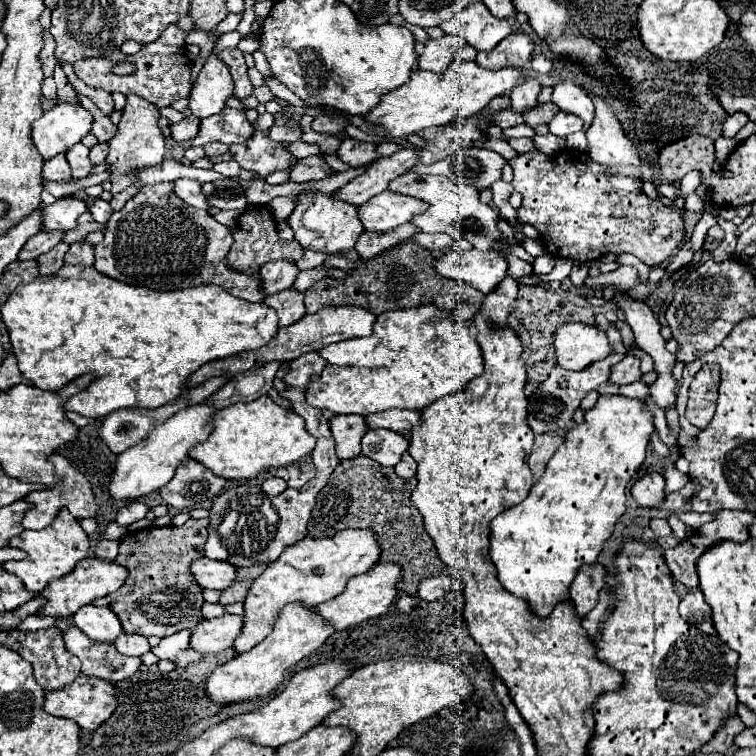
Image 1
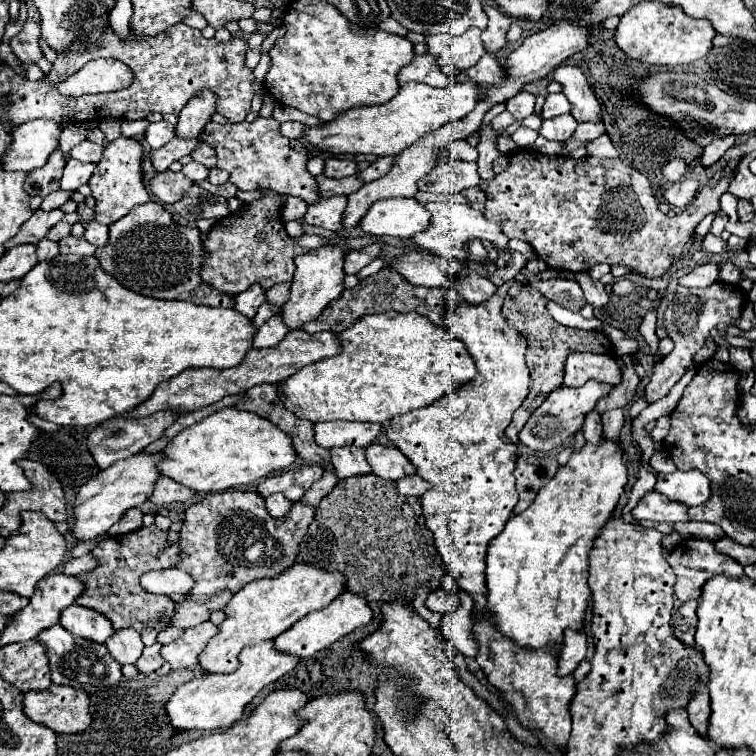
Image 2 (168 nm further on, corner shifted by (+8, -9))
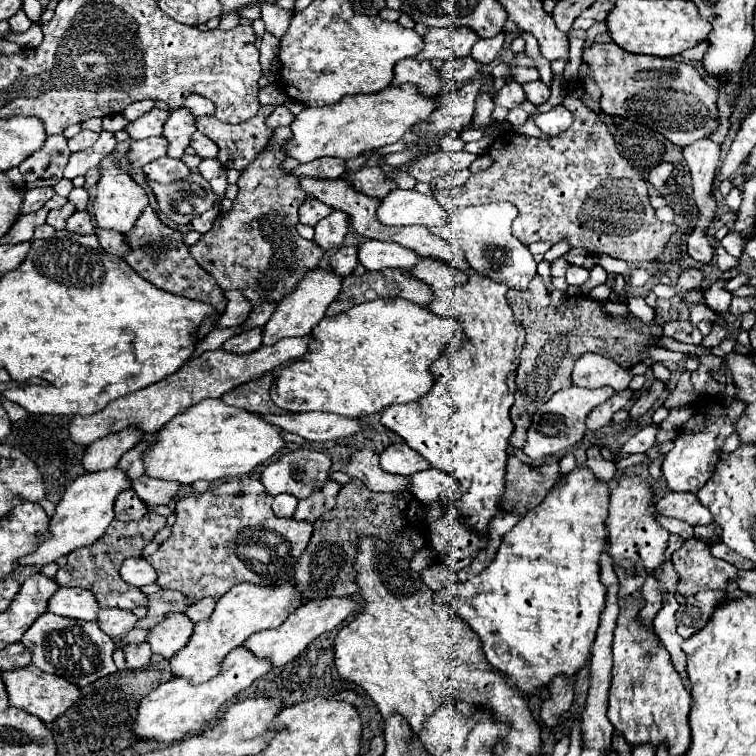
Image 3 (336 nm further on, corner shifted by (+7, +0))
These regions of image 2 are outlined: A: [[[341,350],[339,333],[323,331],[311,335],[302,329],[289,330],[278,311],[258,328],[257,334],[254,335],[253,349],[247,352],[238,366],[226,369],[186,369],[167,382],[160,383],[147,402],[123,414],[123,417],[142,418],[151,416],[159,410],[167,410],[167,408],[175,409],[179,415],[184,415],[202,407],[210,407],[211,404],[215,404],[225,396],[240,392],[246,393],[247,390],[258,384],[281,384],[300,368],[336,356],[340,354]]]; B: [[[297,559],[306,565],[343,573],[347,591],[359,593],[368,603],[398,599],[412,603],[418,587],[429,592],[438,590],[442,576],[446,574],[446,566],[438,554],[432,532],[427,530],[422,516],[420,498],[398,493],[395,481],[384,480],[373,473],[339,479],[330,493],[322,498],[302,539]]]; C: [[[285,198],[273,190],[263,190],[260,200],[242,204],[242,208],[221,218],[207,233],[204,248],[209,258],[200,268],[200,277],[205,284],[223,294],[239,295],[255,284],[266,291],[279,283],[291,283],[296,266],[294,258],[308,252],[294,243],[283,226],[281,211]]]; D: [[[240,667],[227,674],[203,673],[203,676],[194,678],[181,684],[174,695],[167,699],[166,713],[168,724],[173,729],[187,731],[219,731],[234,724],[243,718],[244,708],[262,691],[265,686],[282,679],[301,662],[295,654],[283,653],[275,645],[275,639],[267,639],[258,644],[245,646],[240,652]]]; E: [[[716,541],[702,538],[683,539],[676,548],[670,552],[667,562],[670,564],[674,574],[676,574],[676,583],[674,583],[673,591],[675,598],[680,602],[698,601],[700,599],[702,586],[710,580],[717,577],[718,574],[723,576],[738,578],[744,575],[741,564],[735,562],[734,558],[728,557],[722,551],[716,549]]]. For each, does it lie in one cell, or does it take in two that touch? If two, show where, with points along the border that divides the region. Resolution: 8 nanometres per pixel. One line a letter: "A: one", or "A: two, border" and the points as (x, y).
A: two, border (290, 330), (276, 345), (253, 349)
B: one
C: one
D: one
E: one

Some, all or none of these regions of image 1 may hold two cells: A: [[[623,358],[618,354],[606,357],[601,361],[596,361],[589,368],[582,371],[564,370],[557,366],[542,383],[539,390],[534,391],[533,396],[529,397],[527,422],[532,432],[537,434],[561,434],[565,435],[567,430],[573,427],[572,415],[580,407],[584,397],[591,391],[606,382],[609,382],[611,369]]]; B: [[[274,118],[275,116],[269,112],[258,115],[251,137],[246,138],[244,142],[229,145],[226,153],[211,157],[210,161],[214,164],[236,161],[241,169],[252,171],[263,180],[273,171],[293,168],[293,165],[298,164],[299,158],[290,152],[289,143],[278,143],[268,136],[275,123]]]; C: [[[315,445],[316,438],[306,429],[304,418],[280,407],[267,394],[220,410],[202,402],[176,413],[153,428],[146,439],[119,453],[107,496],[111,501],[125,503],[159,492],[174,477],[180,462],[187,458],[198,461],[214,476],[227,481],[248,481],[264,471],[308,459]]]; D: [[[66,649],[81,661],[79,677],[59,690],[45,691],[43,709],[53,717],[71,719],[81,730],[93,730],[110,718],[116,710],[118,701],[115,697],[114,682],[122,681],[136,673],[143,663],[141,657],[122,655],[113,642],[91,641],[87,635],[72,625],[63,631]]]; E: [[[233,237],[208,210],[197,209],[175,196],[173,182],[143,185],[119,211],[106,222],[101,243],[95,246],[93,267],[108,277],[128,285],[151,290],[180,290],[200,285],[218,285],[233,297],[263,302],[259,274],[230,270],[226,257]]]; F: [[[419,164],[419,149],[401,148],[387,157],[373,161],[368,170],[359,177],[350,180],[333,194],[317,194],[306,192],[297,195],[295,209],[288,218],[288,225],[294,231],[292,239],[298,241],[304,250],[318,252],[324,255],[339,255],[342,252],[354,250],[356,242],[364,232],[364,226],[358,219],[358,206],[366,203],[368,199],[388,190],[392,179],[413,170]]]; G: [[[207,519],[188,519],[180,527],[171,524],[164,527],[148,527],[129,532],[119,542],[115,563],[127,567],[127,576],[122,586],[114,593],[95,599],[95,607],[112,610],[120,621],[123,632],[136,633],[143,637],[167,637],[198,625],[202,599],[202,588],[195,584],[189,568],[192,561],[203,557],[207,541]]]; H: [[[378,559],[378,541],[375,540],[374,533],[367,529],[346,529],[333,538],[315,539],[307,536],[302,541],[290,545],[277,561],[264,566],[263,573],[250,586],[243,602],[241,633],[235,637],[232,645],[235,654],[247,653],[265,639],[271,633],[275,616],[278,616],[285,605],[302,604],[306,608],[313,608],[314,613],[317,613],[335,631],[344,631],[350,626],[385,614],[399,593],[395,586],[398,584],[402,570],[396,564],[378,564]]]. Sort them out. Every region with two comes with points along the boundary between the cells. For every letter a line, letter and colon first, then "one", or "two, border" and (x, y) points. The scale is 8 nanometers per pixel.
A: one
B: one
C: two, border (217, 412), (212, 415), (208, 422), (210, 427), (209, 433), (188, 452), (189, 457)
D: two, border (81, 674), (92, 677), (97, 676), (112, 684)
E: one
F: two, border (333, 194), (335, 198), (357, 206)
G: one
H: two, border (377, 562), (368, 570), (355, 575), (339, 594), (312, 607)

